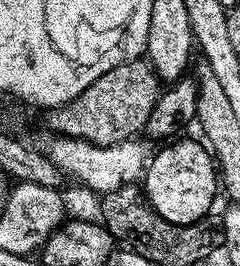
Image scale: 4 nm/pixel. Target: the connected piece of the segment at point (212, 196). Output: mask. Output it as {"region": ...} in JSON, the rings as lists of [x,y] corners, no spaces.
{"region":[[[181,140],[162,144],[165,146],[152,154],[143,174],[143,192],[149,206],[167,223],[176,225],[202,220],[217,197],[217,189],[219,193],[219,169],[214,154],[200,140]]]}

